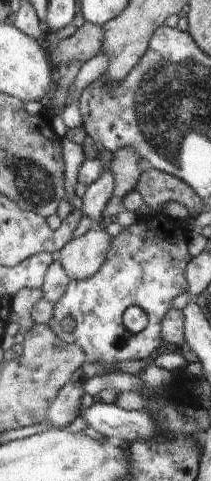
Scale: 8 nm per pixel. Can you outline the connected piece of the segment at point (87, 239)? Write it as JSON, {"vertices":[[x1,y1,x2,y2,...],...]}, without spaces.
{"vertices":[[93,228,69,241,60,250,60,263,70,280,93,276,104,263,111,239,106,230]]}

